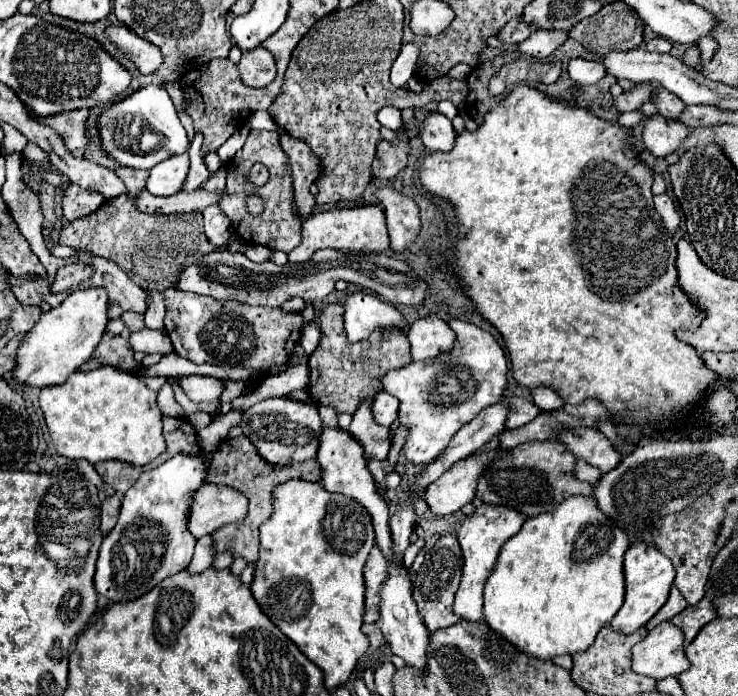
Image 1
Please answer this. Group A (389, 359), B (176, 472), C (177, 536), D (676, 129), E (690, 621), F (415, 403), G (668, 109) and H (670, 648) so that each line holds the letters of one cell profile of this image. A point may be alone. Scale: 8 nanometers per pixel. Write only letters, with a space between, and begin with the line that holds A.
A
B C
D
E
F
G
H

